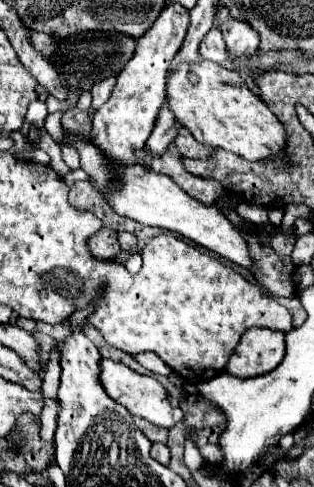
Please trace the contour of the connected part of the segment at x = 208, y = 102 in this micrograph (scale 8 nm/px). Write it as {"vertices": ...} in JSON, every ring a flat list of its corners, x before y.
{"vertices":[[197,61,191,65,179,65,169,73,167,85,169,105,177,121,191,131,191,135,215,149,231,151,247,161,285,159,285,129,281,121,269,111,269,107,249,91,237,71,227,71,213,61]]}

